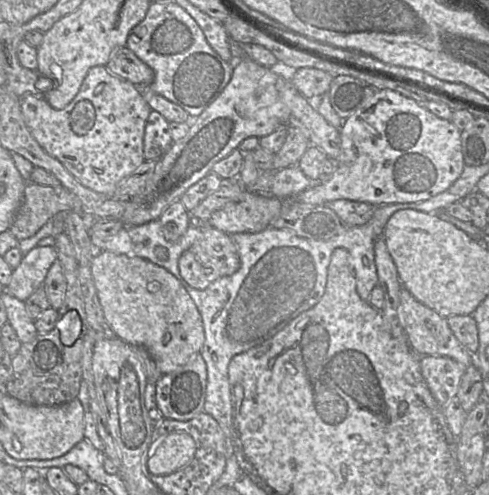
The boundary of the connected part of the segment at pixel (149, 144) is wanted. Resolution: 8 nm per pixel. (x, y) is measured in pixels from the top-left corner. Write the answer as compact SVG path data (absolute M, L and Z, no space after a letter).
M152 110L145 125L145 159L159 161L172 144L173 140L170 135L169 122L163 115Z

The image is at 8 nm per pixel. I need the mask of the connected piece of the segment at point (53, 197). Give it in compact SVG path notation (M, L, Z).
M27 182L23 201L9 231L23 240L35 235L50 219L68 211L81 212L80 199L63 186L53 187Z

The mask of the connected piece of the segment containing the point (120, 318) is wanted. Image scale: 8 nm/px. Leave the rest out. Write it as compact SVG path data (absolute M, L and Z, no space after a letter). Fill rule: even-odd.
M97 251L91 272L104 316L117 337L147 350L162 374L168 374L198 355L205 341L203 321L182 283L148 260L111 251Z

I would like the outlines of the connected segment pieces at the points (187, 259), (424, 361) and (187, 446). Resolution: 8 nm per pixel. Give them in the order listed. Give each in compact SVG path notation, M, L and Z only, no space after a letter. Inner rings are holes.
M213 227L201 229L197 239L178 261L181 277L195 289L205 289L218 278L234 274L239 267L240 258L231 236Z
M446 356L420 357L422 376L439 405L446 405L458 393L464 367Z
M173 432L165 436L154 452L148 455L147 471L153 475L165 475L189 463L195 455L193 438L185 432Z

